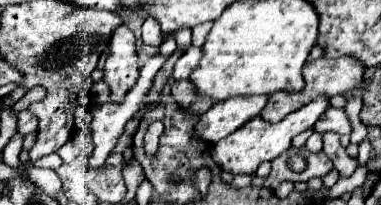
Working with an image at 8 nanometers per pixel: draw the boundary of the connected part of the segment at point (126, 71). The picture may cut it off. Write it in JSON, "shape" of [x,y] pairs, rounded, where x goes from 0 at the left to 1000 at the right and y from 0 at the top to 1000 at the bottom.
{"shape":[[[331,112],[299,141],[299,180],[289,180],[283,239],[289,268],[273,307],[273,395],[294,434],[294,493],[320,493],[325,454],[362,376],[357,180]]]}

